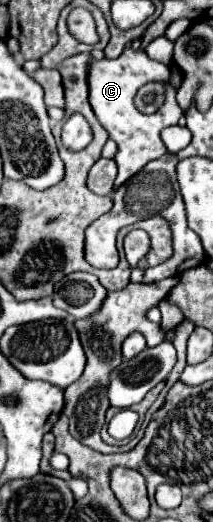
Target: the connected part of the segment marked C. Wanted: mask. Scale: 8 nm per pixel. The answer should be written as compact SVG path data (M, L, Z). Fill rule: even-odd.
M125 48L125 52L115 60L105 58L105 60L97 60L91 64L91 70L89 70L91 108L93 108L99 124L109 132L109 138L115 140L119 146L119 152L115 156L115 162L119 166L119 174L115 178L115 188L125 184L149 160L157 160L163 154L167 154L167 148L161 140L161 130L167 126L175 126L179 122L179 118L183 116L183 110L175 100L175 90L167 88L167 100L153 116L141 114L135 108L133 98L135 98L137 90L143 86L143 76L145 76L145 82L161 82L161 80L169 80L169 74L171 74L171 68L167 64L147 58L147 54L143 50L131 50L131 48Z

